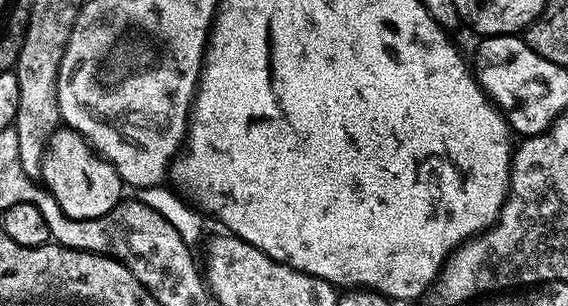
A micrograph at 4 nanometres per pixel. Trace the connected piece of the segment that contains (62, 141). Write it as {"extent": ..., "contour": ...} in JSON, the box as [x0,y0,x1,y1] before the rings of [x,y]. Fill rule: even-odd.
{"extent":[39,126,122,220],"contour":[[[60,126],[50,137],[44,156],[41,158],[39,179],[43,187],[47,188],[49,194],[56,199],[58,206],[62,206],[64,213],[75,220],[102,218],[102,214],[114,210],[114,206],[122,199],[120,193],[122,181],[116,172],[116,167],[109,160],[105,160],[80,133],[67,126]]]}

